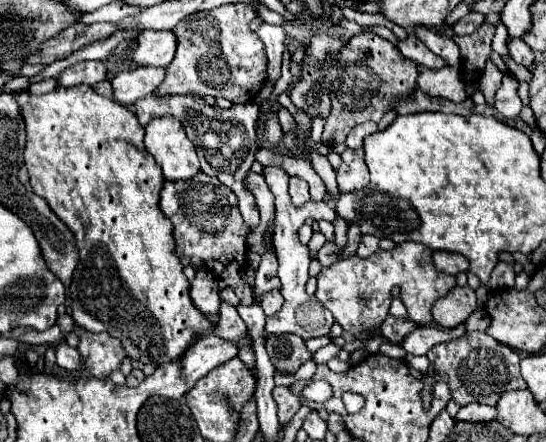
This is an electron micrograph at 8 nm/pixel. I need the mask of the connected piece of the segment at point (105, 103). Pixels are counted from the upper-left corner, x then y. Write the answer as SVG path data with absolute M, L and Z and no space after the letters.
M77 85L77 87L69 87L69 89L61 89L57 87L51 93L39 95L35 99L29 99L29 105L21 111L23 119L25 119L25 127L27 127L27 147L25 147L25 167L29 171L31 177L31 187L33 193L37 193L39 197L43 197L51 211L67 225L67 229L75 235L75 245L79 249L81 261L79 267L73 273L73 281L69 285L69 297L71 297L71 317L75 319L75 325L85 327L91 333L109 333L111 337L119 339L123 349L127 351L127 355L135 361L141 363L153 363L155 367L169 363L169 361L179 361L181 355L185 355L185 351L189 349L189 345L195 343L195 337L199 337L203 331L211 329L213 323L207 315L203 315L191 301L189 297L189 281L183 275L183 265L179 261L179 257L173 253L173 223L161 213L159 209L159 193L163 187L163 173L161 167L155 165L155 159L145 151L143 145L143 127L139 125L137 117L123 105L117 105L113 99L97 95L91 87L87 85Z

